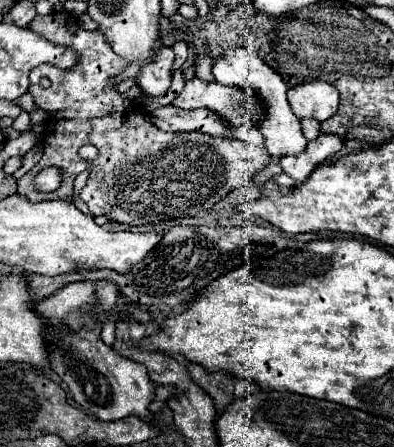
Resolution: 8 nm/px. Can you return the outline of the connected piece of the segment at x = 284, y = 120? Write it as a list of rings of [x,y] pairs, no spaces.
[[[247,42],[247,46],[237,46],[237,48],[229,48],[215,64],[213,64],[213,76],[219,84],[225,86],[237,86],[243,90],[249,90],[249,94],[255,94],[263,106],[265,106],[265,118],[259,122],[259,132],[265,138],[265,148],[273,158],[281,158],[281,156],[295,156],[305,152],[307,148],[307,138],[301,132],[301,122],[297,120],[297,116],[293,114],[289,102],[287,102],[287,86],[283,82],[281,76],[277,76],[277,72],[273,72],[259,56],[257,50],[251,42]]]

